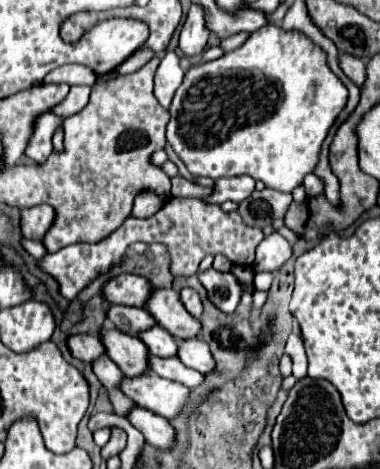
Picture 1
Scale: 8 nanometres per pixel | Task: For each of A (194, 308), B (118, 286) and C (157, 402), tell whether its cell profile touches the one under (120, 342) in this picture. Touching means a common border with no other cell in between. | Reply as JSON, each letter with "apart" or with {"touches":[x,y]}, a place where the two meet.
{"A":"apart","B":"apart","C":{"touches":[138,376]}}

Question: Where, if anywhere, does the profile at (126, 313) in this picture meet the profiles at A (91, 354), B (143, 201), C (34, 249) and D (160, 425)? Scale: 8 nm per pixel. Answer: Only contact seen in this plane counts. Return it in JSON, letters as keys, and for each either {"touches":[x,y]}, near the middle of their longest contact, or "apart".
{"A":"apart","B":"apart","C":"apart","D":"apart"}

